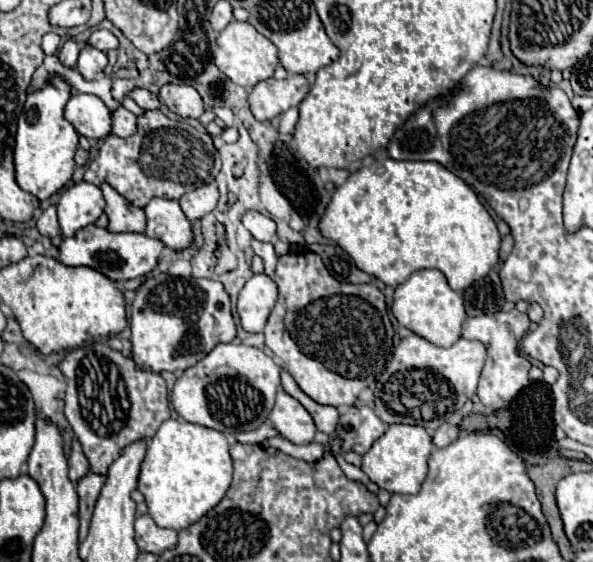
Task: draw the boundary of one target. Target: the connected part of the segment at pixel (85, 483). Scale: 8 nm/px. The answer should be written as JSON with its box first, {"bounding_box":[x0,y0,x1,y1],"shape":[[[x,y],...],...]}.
{"bounding_box":[76,471,106,539],"shape":[[[88,471],[76,483],[76,491],[78,491],[78,497],[80,497],[80,539],[84,539],[86,533],[88,533],[90,517],[92,517],[96,499],[98,499],[104,483],[106,483],[106,475],[100,475],[100,473],[94,473],[94,471]]]}

